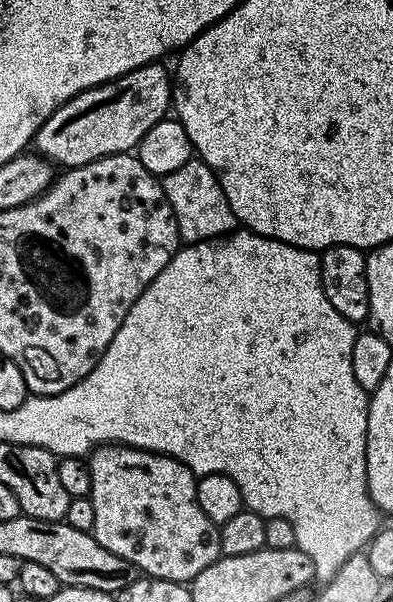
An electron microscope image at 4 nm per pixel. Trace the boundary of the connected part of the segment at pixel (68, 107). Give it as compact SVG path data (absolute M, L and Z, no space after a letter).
M155 63L136 67L136 71L128 71L114 81L105 81L103 85L85 89L80 95L68 99L38 128L38 134L32 142L37 156L46 158L58 167L73 167L87 165L108 155L134 151L144 135L171 112L172 73L164 66L165 64Z

